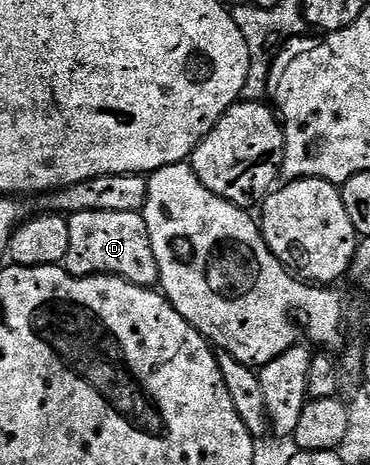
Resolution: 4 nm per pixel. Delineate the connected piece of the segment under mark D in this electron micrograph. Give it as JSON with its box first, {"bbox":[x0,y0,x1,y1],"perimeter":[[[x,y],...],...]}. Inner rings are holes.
{"bbox":[63,211,160,287],"perimeter":[[[79,211],[68,218],[71,239],[67,243],[67,255],[63,267],[72,277],[96,277],[108,275],[121,277],[136,285],[153,287],[160,282],[159,263],[155,263],[155,251],[151,247],[151,235],[141,213],[131,211]]]}

